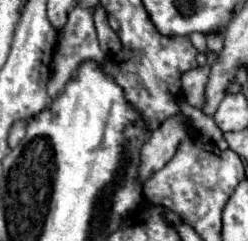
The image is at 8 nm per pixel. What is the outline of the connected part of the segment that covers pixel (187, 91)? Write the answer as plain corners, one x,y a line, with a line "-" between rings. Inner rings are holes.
209,61
205,67
197,67
191,69
189,73
185,73
183,77
183,87
181,93
185,97
185,101
193,107
201,105
201,89
205,89
205,73
209,73

